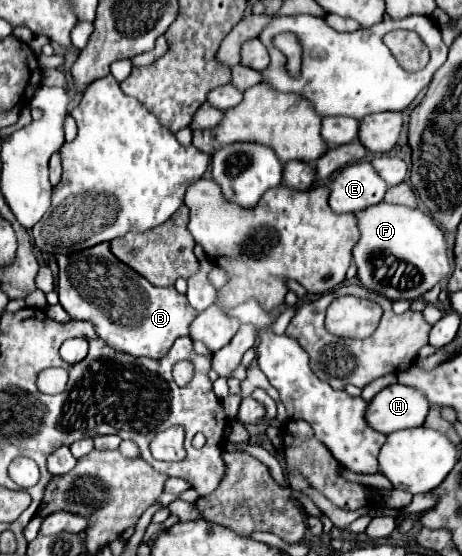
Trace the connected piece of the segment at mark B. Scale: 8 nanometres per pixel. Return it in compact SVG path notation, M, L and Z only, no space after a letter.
M110 242L54 256L60 268L58 296L62 308L74 320L92 322L98 336L112 348L132 356L150 356L160 360L172 348L176 338L188 336L188 326L198 312L190 308L186 296L176 292L174 286L152 286L112 254Z

